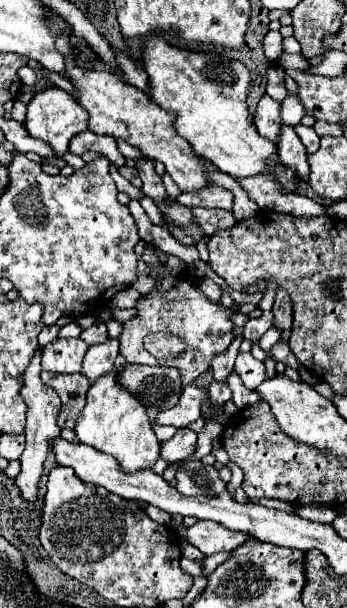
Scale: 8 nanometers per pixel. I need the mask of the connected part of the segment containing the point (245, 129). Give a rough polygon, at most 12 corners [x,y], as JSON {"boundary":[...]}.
{"boundary":[[153,36],[153,102],[221,172],[245,178],[279,162],[247,112],[249,70]]}

